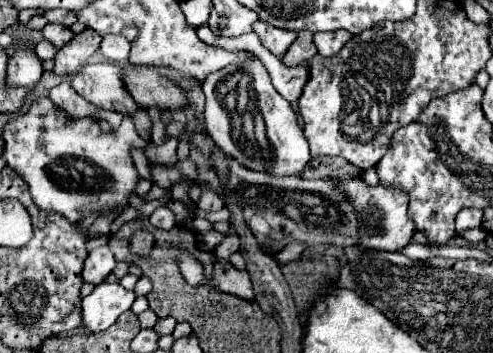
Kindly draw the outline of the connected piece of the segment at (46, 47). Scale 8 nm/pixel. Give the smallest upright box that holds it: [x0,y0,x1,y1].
[35,40,57,60]

